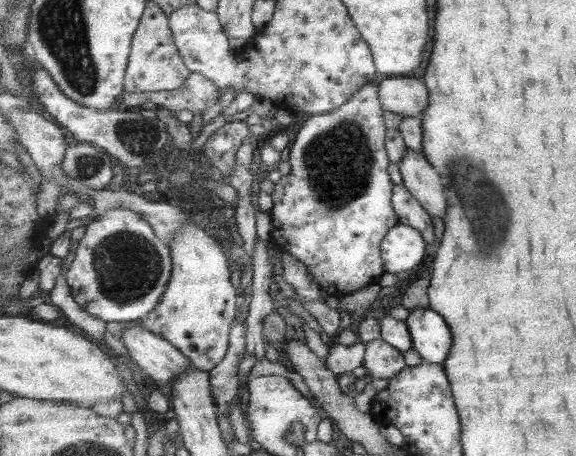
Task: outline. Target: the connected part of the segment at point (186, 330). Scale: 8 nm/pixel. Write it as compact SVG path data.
M188 221L169 244L172 253L172 278L158 306L130 324L143 324L158 336L171 341L202 371L214 370L228 354L230 333L238 316L238 289L232 286L230 260L223 242L198 224Z

